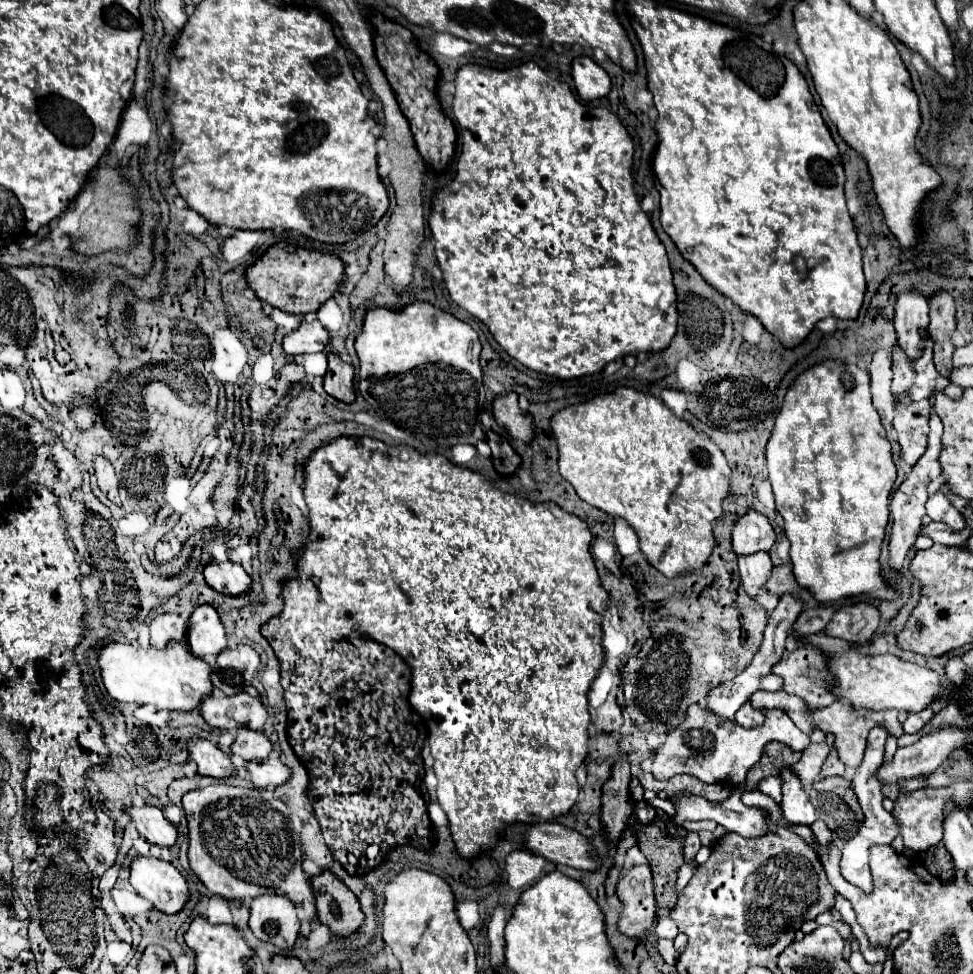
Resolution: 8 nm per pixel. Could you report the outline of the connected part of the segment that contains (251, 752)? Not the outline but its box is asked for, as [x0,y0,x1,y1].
[231,728,271,760]

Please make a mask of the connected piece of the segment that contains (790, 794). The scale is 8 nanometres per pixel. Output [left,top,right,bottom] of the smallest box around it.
[779,768,817,824]

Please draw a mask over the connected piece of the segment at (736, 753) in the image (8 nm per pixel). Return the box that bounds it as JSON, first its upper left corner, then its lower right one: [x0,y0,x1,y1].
[653,704,811,788]

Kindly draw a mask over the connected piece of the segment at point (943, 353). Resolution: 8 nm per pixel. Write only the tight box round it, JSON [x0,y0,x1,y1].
[929,290,957,376]

